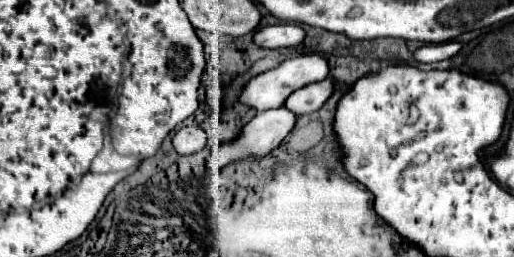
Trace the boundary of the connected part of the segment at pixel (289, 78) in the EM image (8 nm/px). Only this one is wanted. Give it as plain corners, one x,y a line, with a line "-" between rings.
310,53
310,55
298,55
298,57
292,57
292,59
286,59
284,63
280,63
276,69
272,71
266,71
254,79
248,81
248,85
244,87
242,91
242,97
240,101
254,107
256,111
266,111
266,109
276,109
276,107
284,107
286,99
298,89
298,87
306,87
310,83
316,83
316,81
324,81
330,73
330,65
328,61
318,55
318,53

